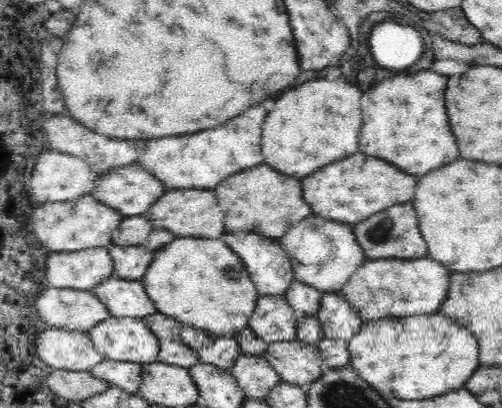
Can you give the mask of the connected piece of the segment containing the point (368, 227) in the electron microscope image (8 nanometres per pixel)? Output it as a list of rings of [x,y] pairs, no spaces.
[[[411,201],[397,205],[397,207],[391,207],[387,211],[381,211],[377,215],[373,215],[371,219],[357,223],[353,231],[355,231],[357,241],[369,259],[421,259],[427,257],[427,245],[425,245],[423,235],[419,233],[421,231],[419,220]]]

